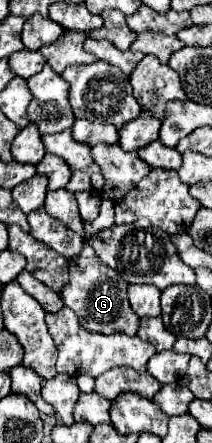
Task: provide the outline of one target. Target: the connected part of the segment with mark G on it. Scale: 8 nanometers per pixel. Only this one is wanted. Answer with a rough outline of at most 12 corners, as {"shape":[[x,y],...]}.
{"shape":[[86,242],[64,304],[100,334],[136,334],[128,282]]}

